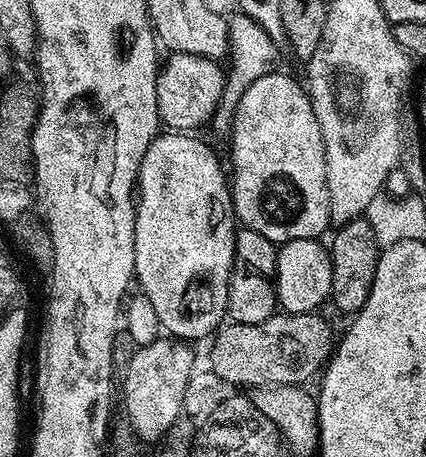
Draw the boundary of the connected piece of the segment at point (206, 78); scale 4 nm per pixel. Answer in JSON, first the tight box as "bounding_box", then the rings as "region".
{"bounding_box":[156,52,226,133],"region":[[[175,52],[168,58],[170,60],[166,64],[164,61],[156,73],[157,115],[166,129],[188,133],[195,130],[191,128],[197,128],[208,120],[210,123],[214,119],[226,73],[216,61],[195,54]]]}

